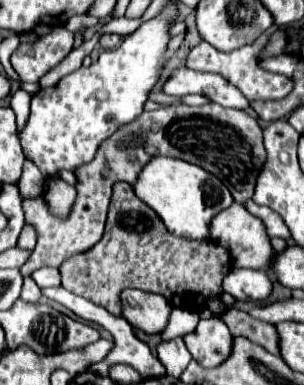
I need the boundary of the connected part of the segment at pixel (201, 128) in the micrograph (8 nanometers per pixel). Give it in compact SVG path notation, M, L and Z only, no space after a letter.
M176 103L150 113L142 113L134 123L120 127L110 139L106 139L90 163L74 169L78 195L68 217L58 219L56 215L52 215L44 201L44 195L28 197L22 201L24 219L36 229L38 243L28 261L20 267L20 273L30 275L44 265L60 267L66 257L82 253L96 245L104 233L112 185L116 181L126 181L132 185L138 177L138 171L142 171L142 167L154 155L180 157L188 163L206 167L206 171L218 175L218 179L222 179L222 183L230 187L234 201L244 203L254 195L254 183L266 159L266 149L262 143L262 129L258 121L246 111L226 109L216 103L208 103L202 107Z

